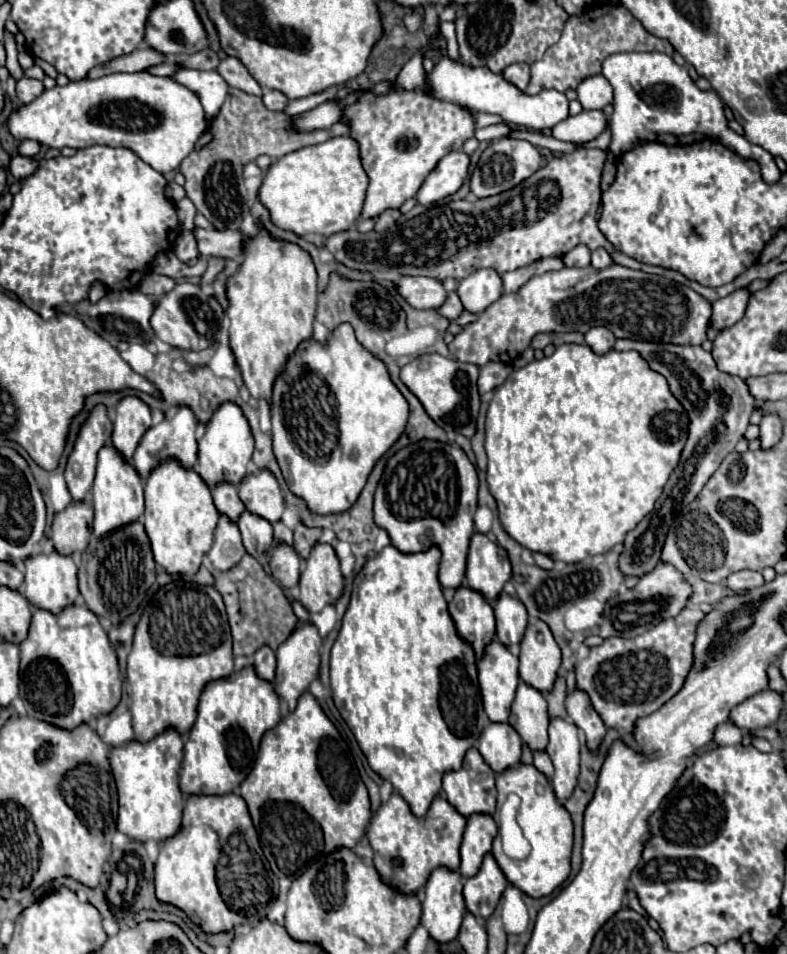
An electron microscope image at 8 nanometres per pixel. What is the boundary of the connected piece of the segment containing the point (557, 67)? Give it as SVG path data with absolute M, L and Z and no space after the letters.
M592 4L586 12L578 16L570 16L564 26L562 38L546 50L544 58L530 66L532 78L524 94L538 94L540 90L554 88L558 92L566 92L568 88L576 88L584 78L600 74L602 62L620 52L664 52L668 56L674 54L674 46L662 38L656 38L644 30L644 26L626 10L622 4Z

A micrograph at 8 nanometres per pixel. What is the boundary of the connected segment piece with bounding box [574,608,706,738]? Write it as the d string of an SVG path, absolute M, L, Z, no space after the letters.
M684 608L678 616L662 620L638 638L604 640L604 644L590 648L588 658L576 664L576 688L588 694L594 710L608 728L620 730L624 736L632 738L638 718L656 712L680 692L694 664L696 628L704 616L702 610Z

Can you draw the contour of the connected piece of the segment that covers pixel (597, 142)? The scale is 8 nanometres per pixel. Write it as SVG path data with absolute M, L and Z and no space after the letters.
M606 126L606 130L604 130L598 138L588 140L588 142L580 142L580 144L576 144L576 146L580 146L580 148L608 148L610 138L612 138L612 134L610 134L610 126Z

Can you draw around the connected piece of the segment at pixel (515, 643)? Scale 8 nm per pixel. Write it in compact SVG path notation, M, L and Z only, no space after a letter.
M504 592L494 602L494 616L496 616L496 636L498 640L510 648L518 650L524 632L528 628L528 614L518 598L506 596Z

